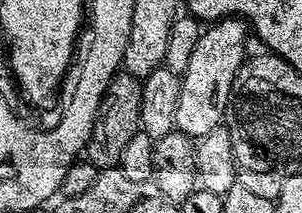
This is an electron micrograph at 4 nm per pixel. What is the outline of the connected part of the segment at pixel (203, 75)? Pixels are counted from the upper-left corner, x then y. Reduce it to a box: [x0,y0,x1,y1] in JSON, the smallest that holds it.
[173,18,247,140]

